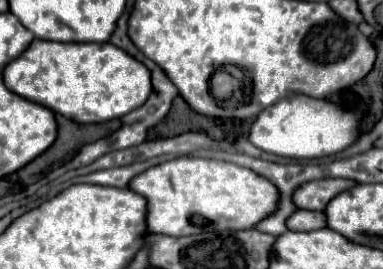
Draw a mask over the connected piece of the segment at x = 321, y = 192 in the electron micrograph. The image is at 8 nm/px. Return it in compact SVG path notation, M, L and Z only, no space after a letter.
M343 178L313 180L313 182L307 182L295 190L293 202L305 210L325 210L327 204L337 194L341 194L353 186L357 186L355 180L343 180Z

